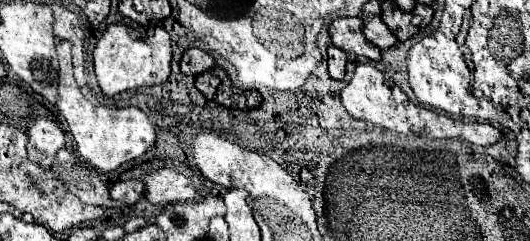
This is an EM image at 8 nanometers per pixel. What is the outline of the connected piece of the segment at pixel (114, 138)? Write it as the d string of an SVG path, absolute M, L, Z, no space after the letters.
M57 42L59 54L59 102L57 108L65 116L69 130L77 142L79 154L97 170L113 172L121 164L139 158L145 154L153 144L153 124L149 122L147 114L139 108L107 108L107 106L93 106L87 102L75 84L73 78L73 64L71 64L71 42Z

